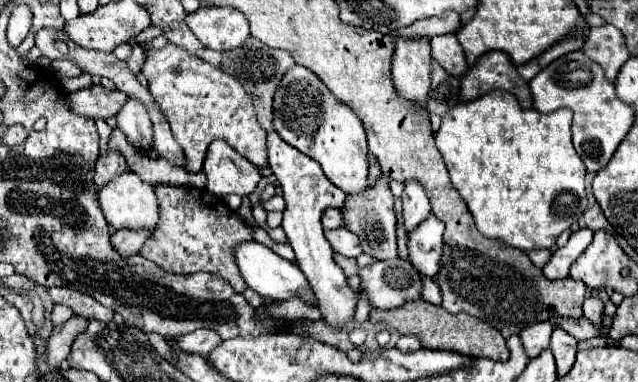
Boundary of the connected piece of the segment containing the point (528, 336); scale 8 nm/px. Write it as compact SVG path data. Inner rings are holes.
M542 321L520 331L520 341L530 359L534 359L536 355L540 355L540 351L550 347L552 331L554 331L554 325L550 321Z

